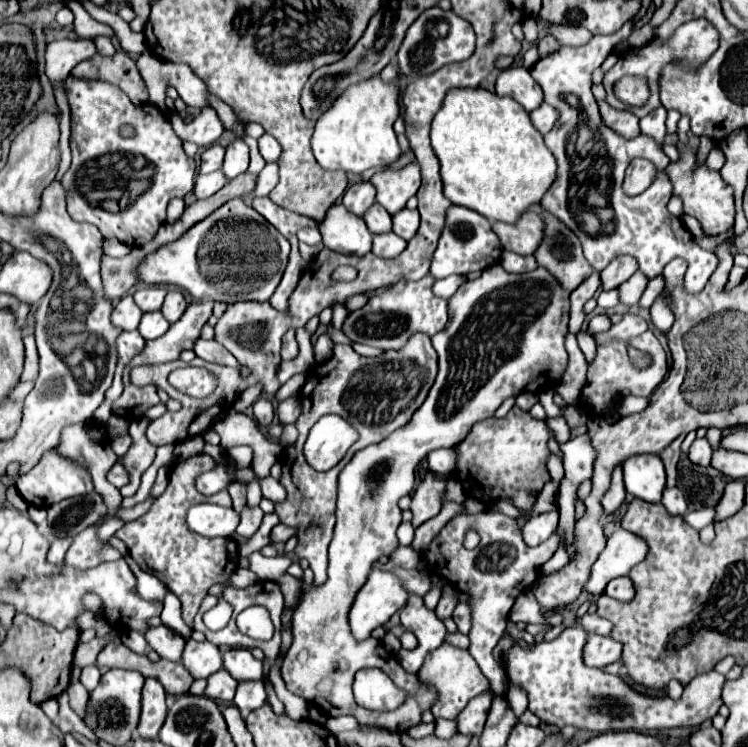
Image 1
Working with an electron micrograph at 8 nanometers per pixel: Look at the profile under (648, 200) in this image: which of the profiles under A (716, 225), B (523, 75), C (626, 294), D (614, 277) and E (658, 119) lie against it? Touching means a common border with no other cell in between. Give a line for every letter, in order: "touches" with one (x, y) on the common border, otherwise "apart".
A: touches (669, 178)
B: touches (538, 84)
C: touches (643, 273)
D: touches (620, 255)
E: touches (653, 140)

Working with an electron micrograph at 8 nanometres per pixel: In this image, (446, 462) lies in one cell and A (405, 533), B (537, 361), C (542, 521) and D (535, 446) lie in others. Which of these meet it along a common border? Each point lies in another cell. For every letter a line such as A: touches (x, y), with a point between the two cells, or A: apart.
A: apart
B: touches (438, 449)
C: apart
D: touches (455, 461)

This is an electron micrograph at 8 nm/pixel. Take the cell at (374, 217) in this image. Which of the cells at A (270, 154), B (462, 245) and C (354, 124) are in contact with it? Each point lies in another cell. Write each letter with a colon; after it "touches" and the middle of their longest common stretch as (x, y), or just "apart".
A: apart
B: apart
C: apart

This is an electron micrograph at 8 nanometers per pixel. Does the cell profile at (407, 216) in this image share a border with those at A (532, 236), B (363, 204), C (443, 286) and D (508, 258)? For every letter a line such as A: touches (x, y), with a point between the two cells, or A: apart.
A: apart
B: apart
C: apart
D: apart

